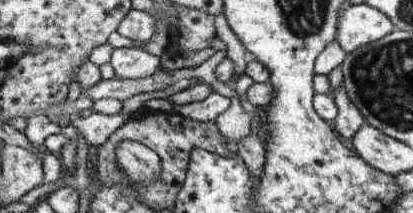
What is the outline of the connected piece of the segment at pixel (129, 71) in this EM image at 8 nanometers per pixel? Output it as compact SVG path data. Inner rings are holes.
M121 47L112 50L110 64L117 78L140 79L158 70L161 57L138 47Z

